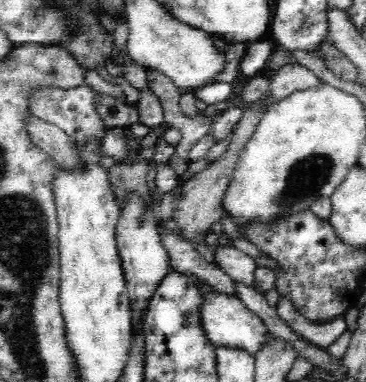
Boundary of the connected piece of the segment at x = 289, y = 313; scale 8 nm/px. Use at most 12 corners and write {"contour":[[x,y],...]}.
{"contour":[[279,297],[278,316],[315,346],[330,346],[345,331],[345,313],[308,321],[289,297]]}

